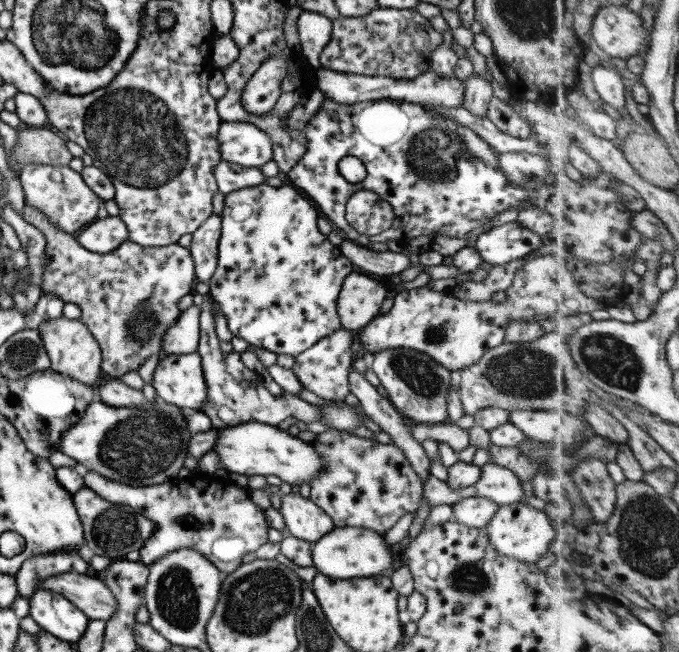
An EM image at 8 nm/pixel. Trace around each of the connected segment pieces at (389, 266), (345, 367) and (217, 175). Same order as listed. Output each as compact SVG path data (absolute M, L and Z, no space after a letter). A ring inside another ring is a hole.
M343 239L338 245L343 256L355 266L363 269L371 275L394 275L399 274L405 267L409 267L408 254L392 251L376 252L370 248L362 247L347 239Z
M341 328L325 339L317 340L309 348L294 356L291 372L301 384L301 389L313 392L325 400L343 401L349 394L348 374L351 366L351 340L354 332Z
M220 159L213 169L216 191L226 196L239 188L251 188L264 183L265 178L259 169L259 167L243 167Z

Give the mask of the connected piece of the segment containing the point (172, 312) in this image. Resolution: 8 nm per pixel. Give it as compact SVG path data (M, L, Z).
M24 203L22 219L39 230L45 238L43 275L38 293L51 292L64 303L76 304L80 308L84 328L101 349L99 367L105 377L119 379L125 372L137 371L149 356L157 356L161 360L168 355L161 351L161 339L182 313L177 307L179 298L193 293L192 287L196 281L194 262L188 247L182 247L176 242L162 247L144 247L127 238L111 252L99 254L81 248L73 236L55 227L45 217L45 213L33 205Z

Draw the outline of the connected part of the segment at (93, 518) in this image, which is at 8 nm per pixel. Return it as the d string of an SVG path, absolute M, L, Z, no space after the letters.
M85 485L72 494L72 501L79 516L87 548L93 555L109 557L111 562L126 560L128 552L139 551L152 532L153 524L139 512L124 504L107 502Z

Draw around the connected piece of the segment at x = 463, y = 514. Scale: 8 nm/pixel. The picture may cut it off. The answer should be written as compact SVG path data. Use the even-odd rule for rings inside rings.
M473 495L451 505L451 522L467 527L484 528L497 507L495 502Z

